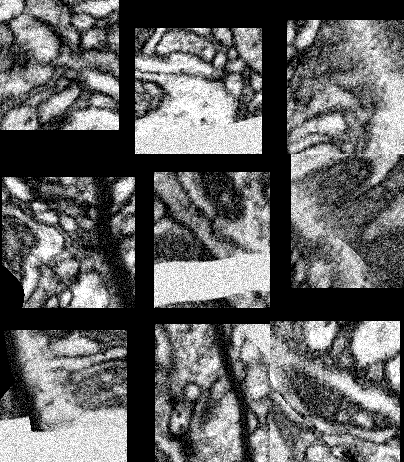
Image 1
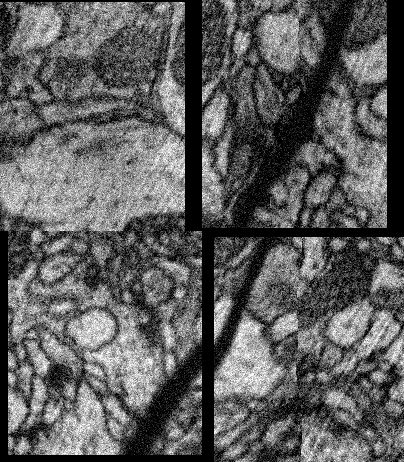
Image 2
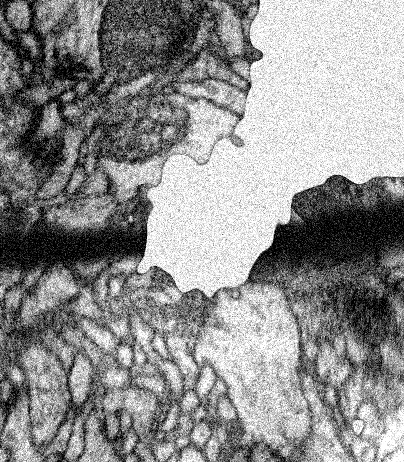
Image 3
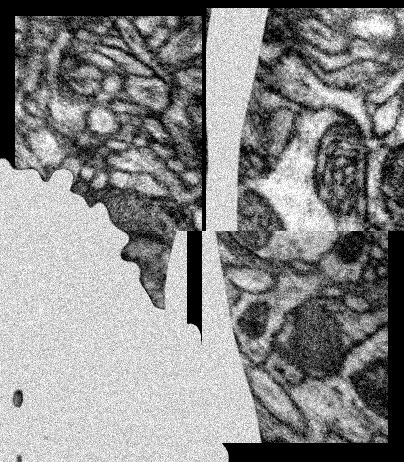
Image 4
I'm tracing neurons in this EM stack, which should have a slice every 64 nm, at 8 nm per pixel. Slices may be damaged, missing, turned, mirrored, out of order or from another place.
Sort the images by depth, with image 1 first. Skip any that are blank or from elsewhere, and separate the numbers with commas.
1, 3, 4, 2

